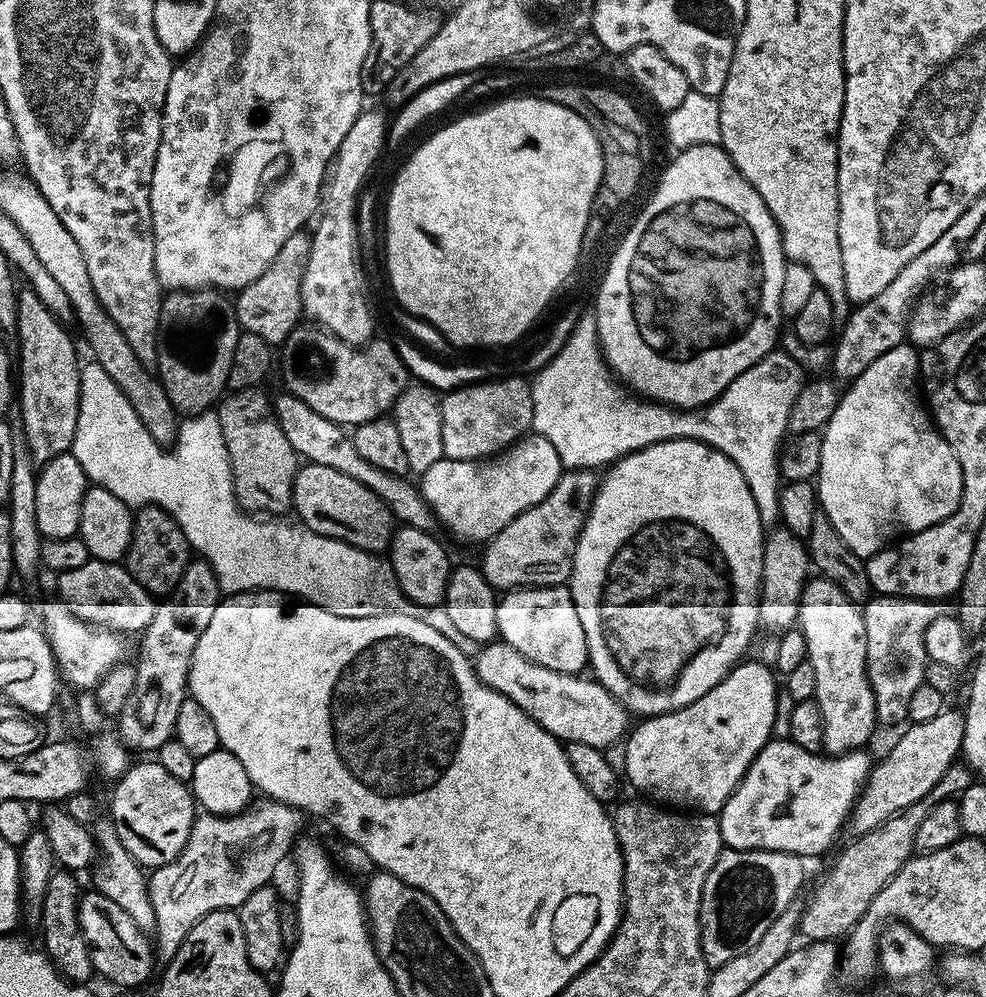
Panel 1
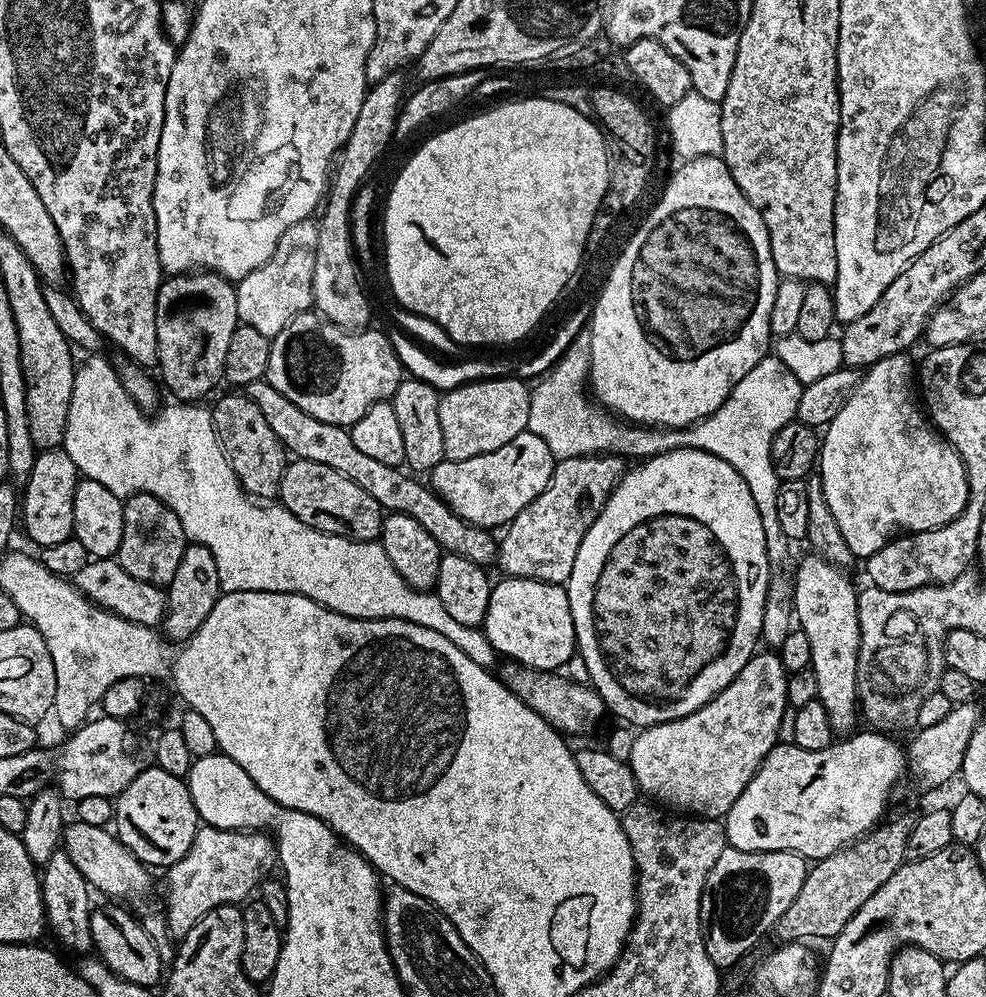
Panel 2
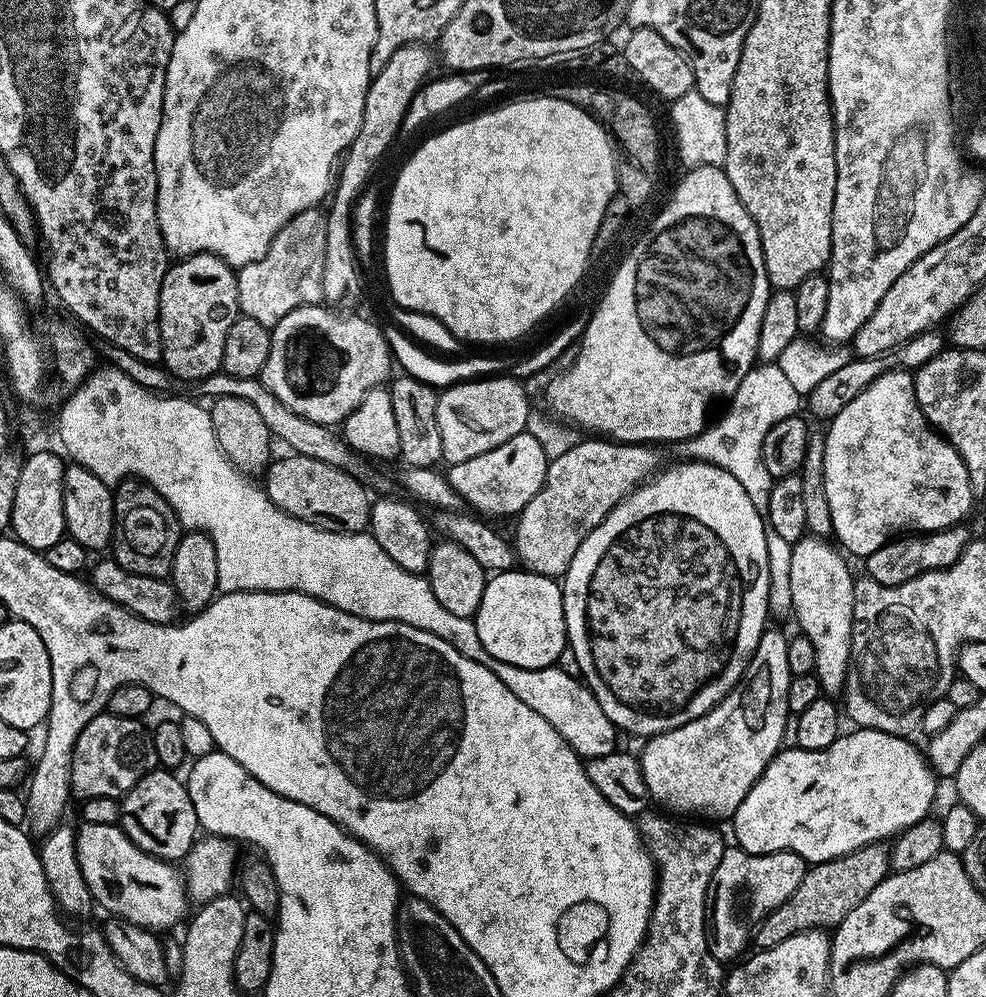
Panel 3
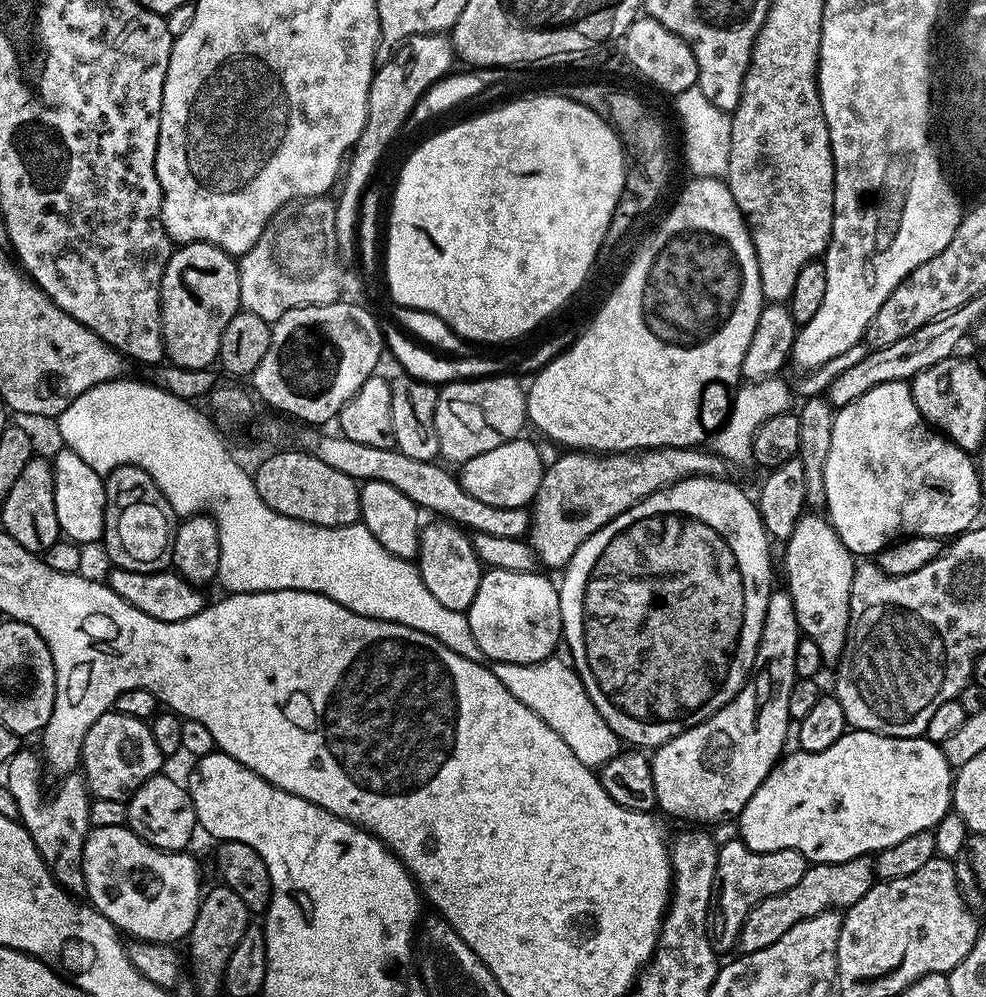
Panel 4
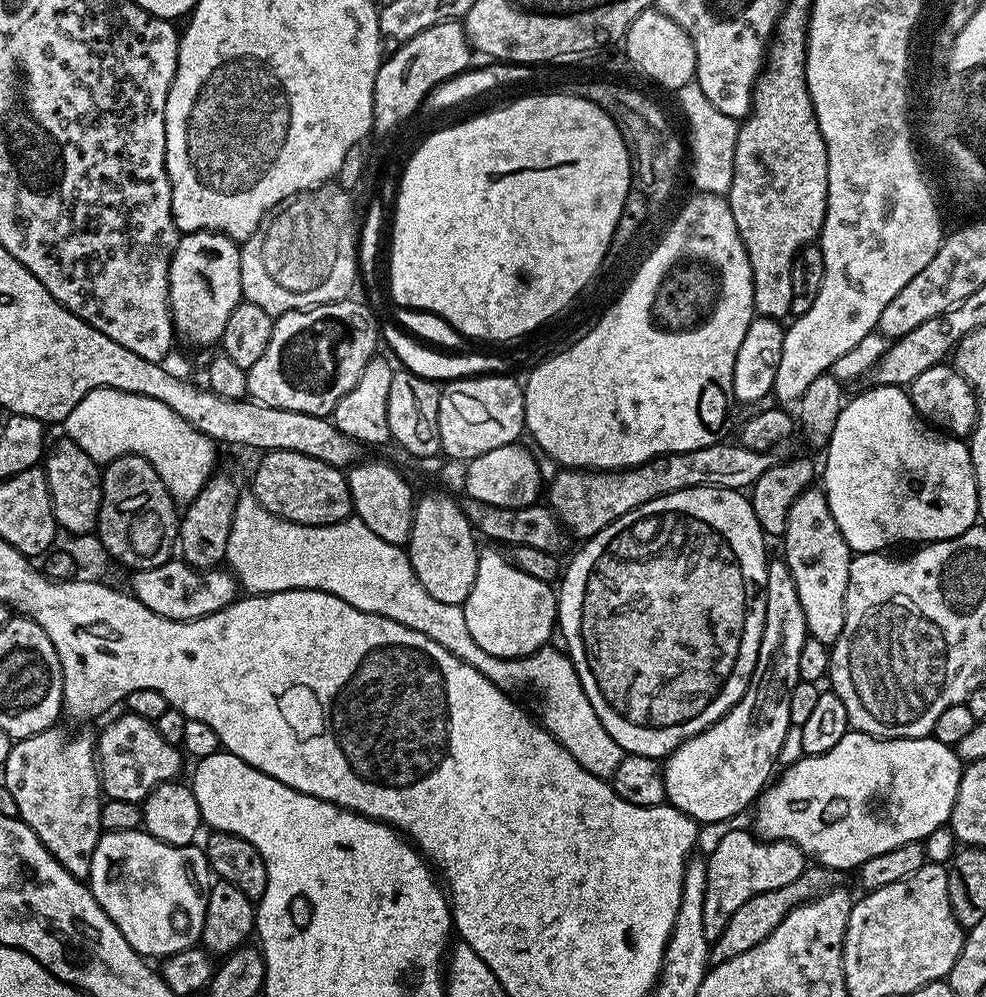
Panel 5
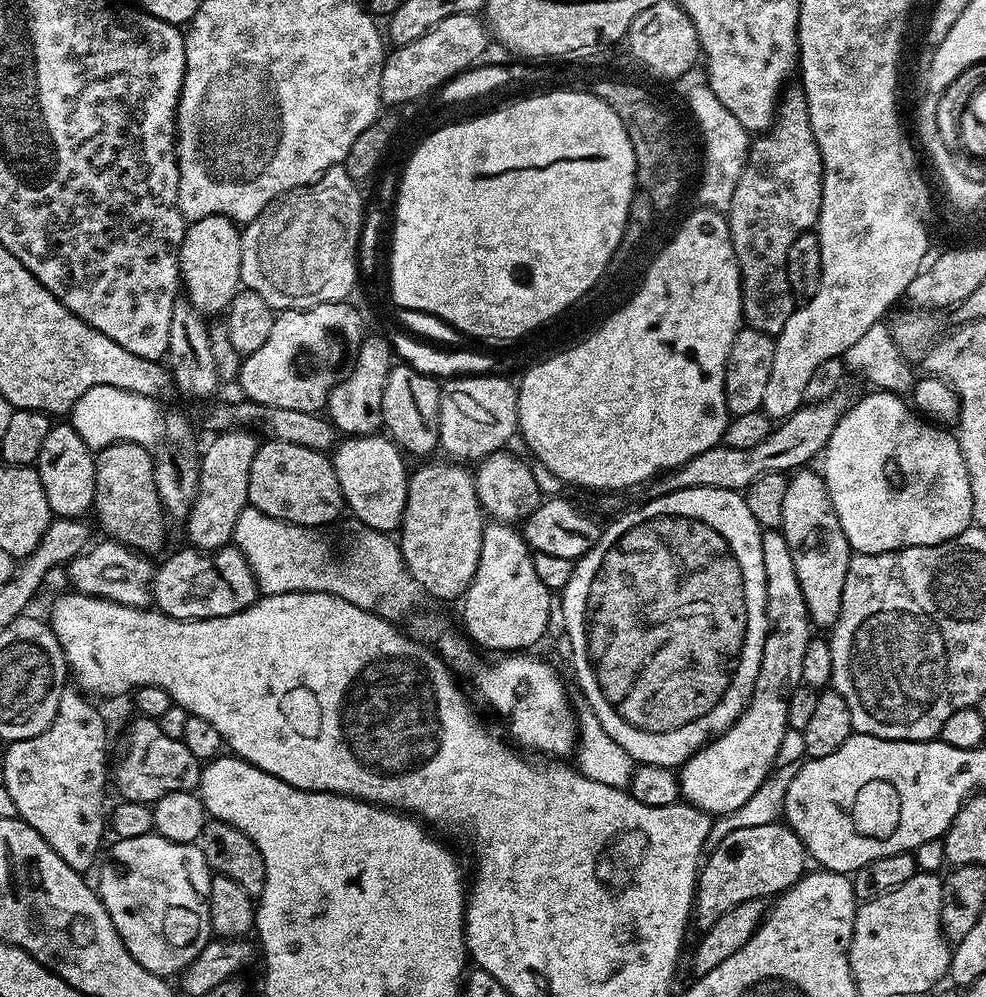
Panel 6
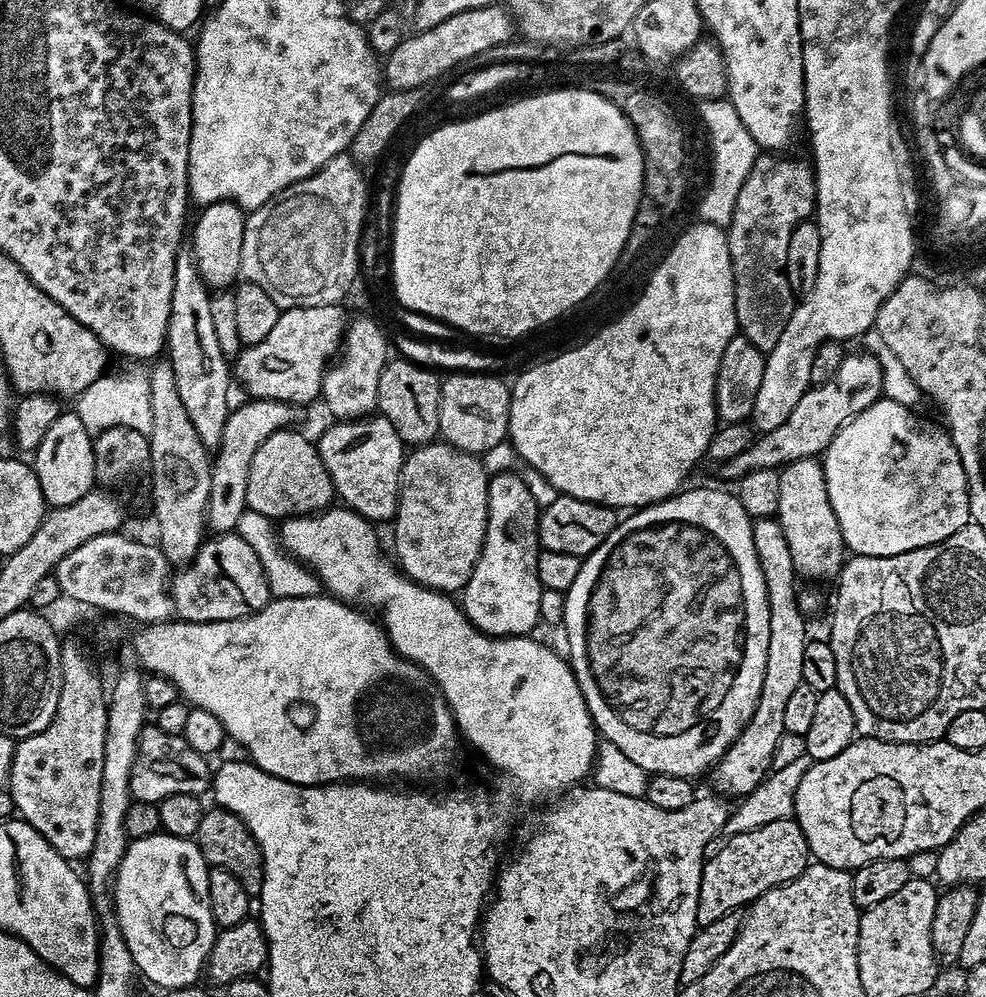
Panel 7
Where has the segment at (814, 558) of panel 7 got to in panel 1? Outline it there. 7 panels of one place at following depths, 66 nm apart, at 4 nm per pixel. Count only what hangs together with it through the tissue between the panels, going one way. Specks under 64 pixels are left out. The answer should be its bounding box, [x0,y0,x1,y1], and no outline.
[798,578,878,756]

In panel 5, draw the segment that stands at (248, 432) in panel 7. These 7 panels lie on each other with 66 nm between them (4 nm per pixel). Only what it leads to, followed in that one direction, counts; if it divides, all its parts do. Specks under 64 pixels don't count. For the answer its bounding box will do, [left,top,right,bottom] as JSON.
[178,471,242,569]

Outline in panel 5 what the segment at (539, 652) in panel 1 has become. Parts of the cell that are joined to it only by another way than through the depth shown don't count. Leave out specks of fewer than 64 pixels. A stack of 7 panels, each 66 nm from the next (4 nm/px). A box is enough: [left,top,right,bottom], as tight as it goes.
[462,546,558,660]

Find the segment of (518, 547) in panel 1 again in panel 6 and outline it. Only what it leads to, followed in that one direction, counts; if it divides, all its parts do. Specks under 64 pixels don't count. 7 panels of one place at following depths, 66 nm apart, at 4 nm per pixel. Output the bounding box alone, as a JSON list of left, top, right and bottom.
[646,390,854,498]

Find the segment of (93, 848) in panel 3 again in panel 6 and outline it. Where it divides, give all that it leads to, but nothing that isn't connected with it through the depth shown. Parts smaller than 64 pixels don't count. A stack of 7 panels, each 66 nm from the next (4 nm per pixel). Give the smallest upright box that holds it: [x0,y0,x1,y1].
[98,834,213,977]

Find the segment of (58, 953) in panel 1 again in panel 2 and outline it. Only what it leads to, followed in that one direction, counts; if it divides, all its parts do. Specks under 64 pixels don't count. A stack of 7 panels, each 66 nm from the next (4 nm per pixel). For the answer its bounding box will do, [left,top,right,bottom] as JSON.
[40,850,94,958]

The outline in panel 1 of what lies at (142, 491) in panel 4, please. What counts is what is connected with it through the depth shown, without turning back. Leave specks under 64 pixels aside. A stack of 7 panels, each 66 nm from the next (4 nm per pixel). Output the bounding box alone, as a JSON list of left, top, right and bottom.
[126,504,190,598]

